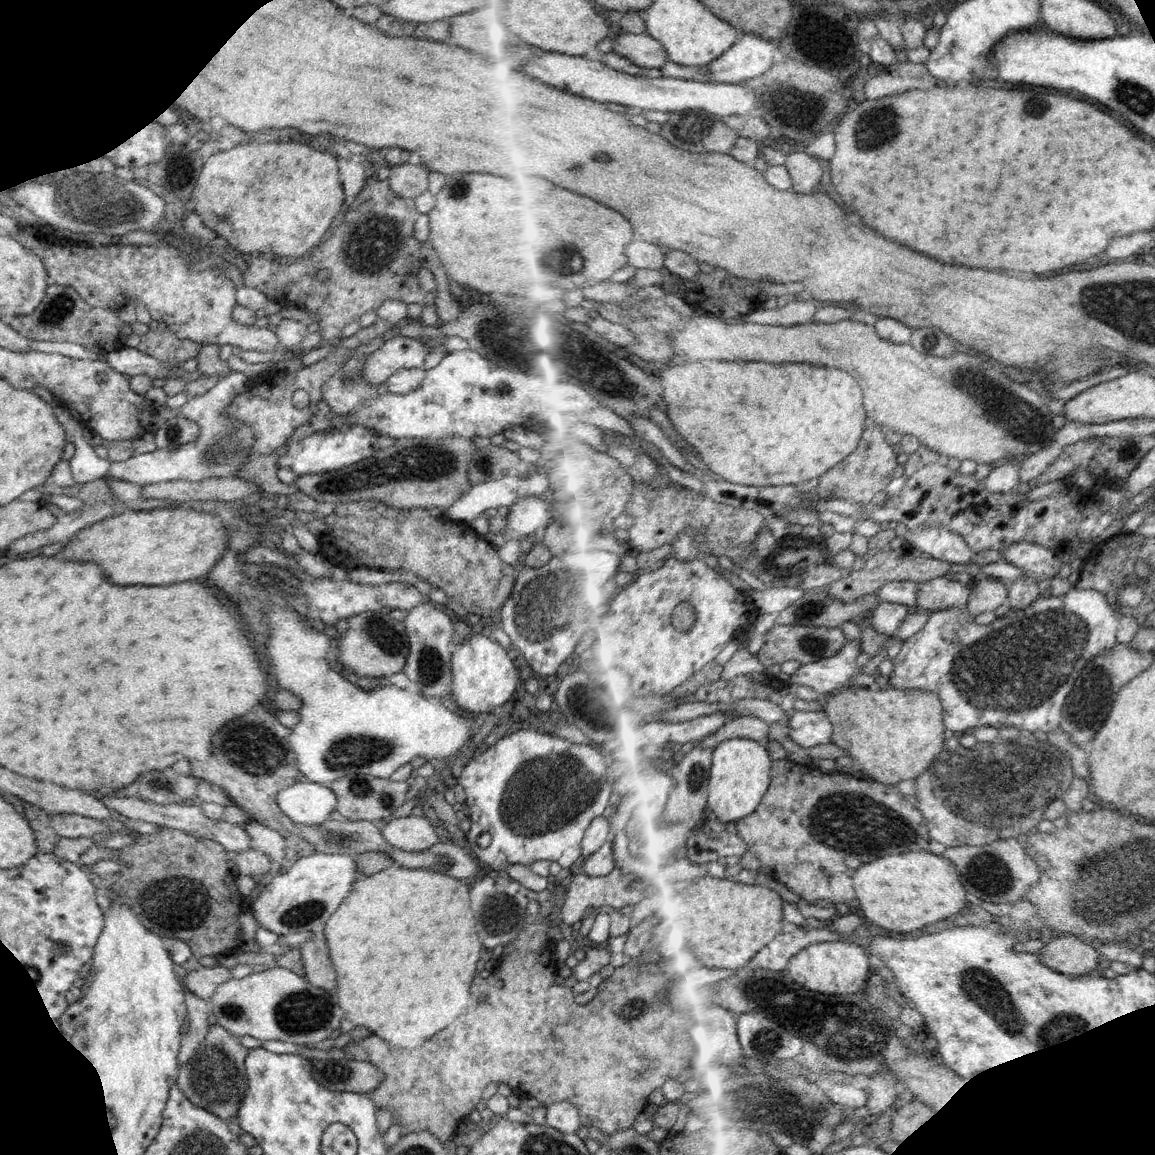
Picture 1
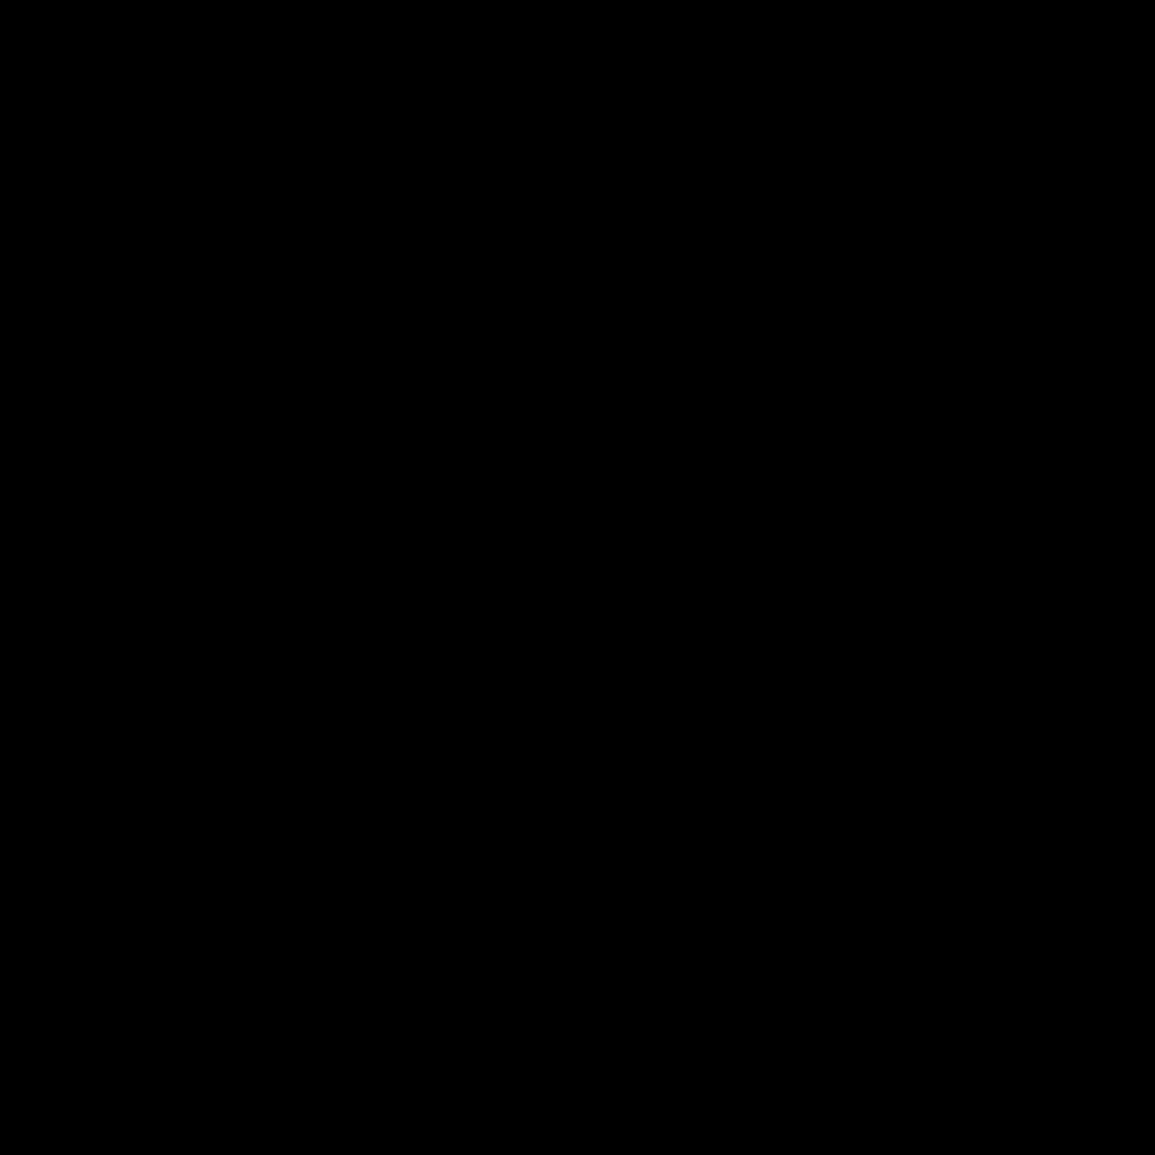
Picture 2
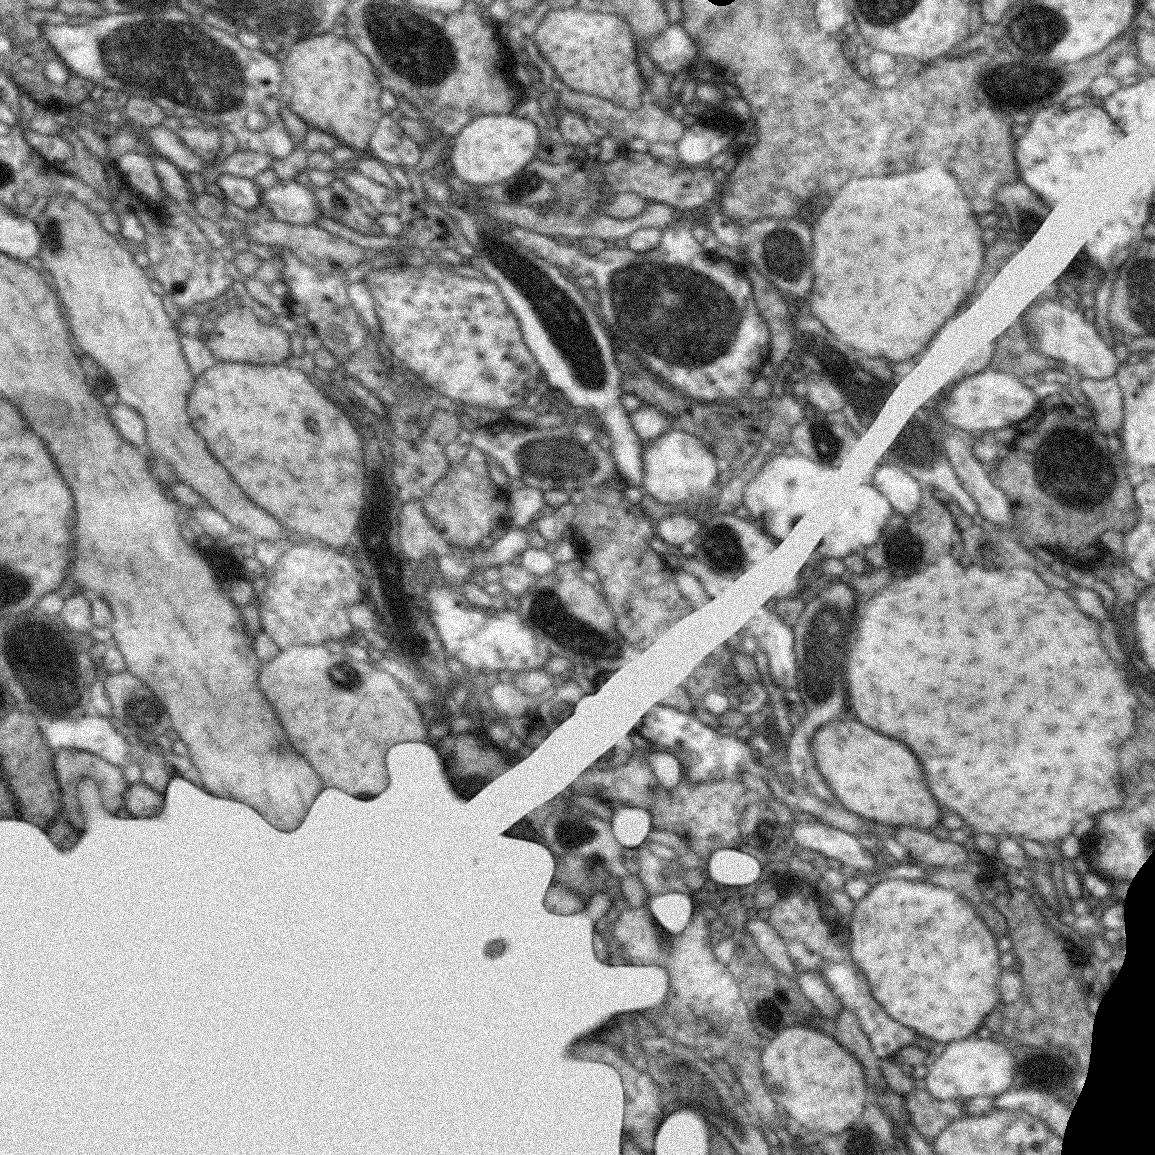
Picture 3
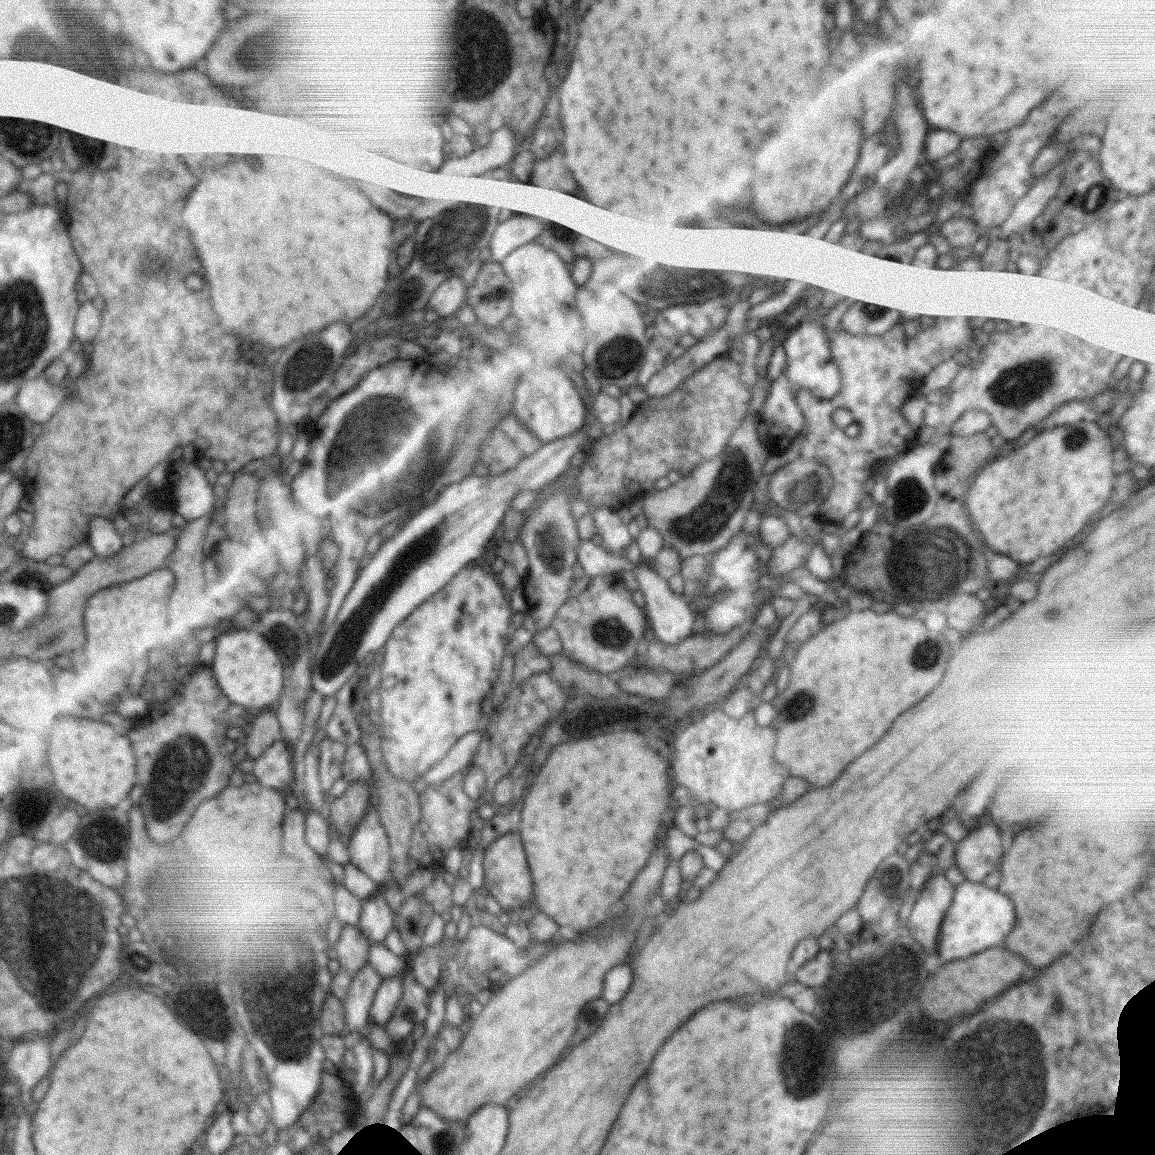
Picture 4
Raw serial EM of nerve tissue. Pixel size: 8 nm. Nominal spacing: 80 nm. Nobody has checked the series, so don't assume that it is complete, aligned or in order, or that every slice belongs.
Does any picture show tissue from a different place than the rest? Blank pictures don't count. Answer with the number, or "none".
none

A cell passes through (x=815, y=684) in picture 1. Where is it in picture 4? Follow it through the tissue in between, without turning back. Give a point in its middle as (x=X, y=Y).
(x=332, y=754)

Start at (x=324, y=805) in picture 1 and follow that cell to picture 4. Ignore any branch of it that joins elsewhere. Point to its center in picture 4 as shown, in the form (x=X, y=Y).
(x=518, y=231)

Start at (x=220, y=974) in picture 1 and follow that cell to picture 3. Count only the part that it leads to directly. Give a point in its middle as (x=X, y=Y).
(x=1105, y=396)

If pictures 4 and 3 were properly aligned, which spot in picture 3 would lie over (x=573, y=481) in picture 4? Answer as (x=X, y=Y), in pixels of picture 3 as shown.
(x=605, y=490)

